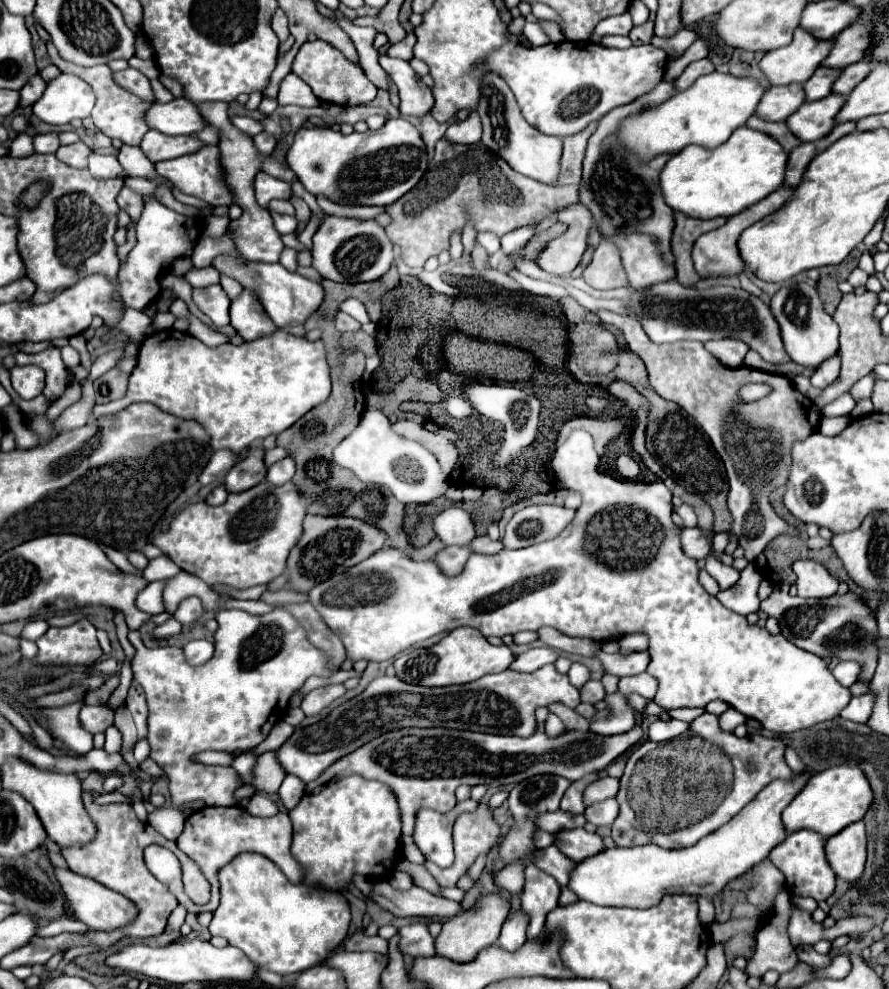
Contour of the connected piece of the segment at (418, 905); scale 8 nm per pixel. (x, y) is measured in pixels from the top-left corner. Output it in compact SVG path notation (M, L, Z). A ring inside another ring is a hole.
M387 881L371 883L369 899L373 899L381 909L393 913L395 917L455 917L463 913L457 901L449 901L429 891L413 885L411 889L393 889Z

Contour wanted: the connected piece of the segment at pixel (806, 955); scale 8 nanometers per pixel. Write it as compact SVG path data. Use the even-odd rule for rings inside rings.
M811 945L797 947L797 955L799 955L799 961L803 961L815 969L823 969L823 967L831 965L831 955L819 955Z

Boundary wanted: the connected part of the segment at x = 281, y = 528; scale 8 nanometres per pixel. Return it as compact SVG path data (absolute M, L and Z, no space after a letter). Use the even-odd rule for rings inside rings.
M261 481L259 485L231 493L227 501L213 507L205 501L187 505L169 525L169 531L151 539L183 571L197 575L207 585L227 583L237 589L267 585L285 571L289 551L303 533L309 499L289 481L281 487Z

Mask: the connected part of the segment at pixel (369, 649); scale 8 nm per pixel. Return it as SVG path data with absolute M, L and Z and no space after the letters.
M575 431L569 439L565 439L565 443L561 447L557 447L551 467L555 471L555 477L561 485L565 485L567 489L575 489L581 493L581 507L577 509L575 519L569 523L567 529L563 529L555 539L545 541L545 543L537 543L533 547L525 547L525 549L501 549L497 555L479 555L473 553L465 565L465 569L457 575L457 577L445 577L441 573L441 569L437 569L435 561L415 561L411 559L403 549L395 549L395 547L383 547L381 551L373 553L369 559L357 563L353 569L347 569L345 573L339 573L337 577L329 577L329 581L323 581L321 585L315 585L309 591L309 601L315 605L315 609L323 615L325 623L343 639L343 645L347 649L347 655L351 657L351 661L359 661L359 659L367 659L367 661L387 661L391 657L395 657L397 653L409 649L411 645L425 641L433 635L439 633L449 633L457 627L463 625L471 625L473 629L479 629L485 637L503 637L503 635L515 635L519 631L537 631L539 627L555 627L565 635L571 637L589 637L595 639L599 643L603 641L611 641L617 637L623 637L625 633L645 633L649 637L649 657L651 663L647 667L647 671L657 677L659 681L659 691L655 695L655 703L665 707L665 709L677 709L677 707L705 707L709 701L713 699L721 699L727 705L735 707L739 713L757 719L763 723L765 729L775 731L775 733L793 733L799 729L805 729L809 725L817 725L825 719L833 719L839 715L839 711L849 703L851 699L851 691L849 687L843 687L827 669L827 665L823 663L821 657L799 649L797 645L793 645L791 641L787 641L783 635L771 635L765 627L757 627L757 625L749 625L747 619L743 615L737 615L729 609L725 609L717 597L709 595L701 583L699 583L699 567L697 561L687 557L683 553L681 547L681 529L671 521L671 491L663 485L663 483L653 483L653 485L629 485L623 481L617 481L613 477L601 475L597 471L599 467L599 453L593 447L593 437L587 431Z

